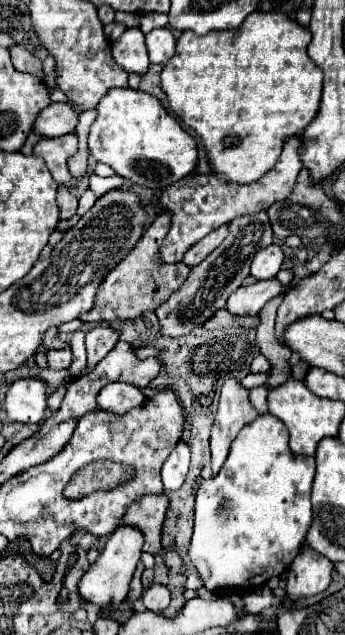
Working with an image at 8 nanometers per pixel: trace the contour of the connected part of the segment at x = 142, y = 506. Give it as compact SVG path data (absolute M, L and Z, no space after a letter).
M145 495L137 503L133 503L123 517L123 523L129 521L131 525L139 527L145 533L143 551L151 555L161 553L161 529L167 507L169 507L167 495Z

